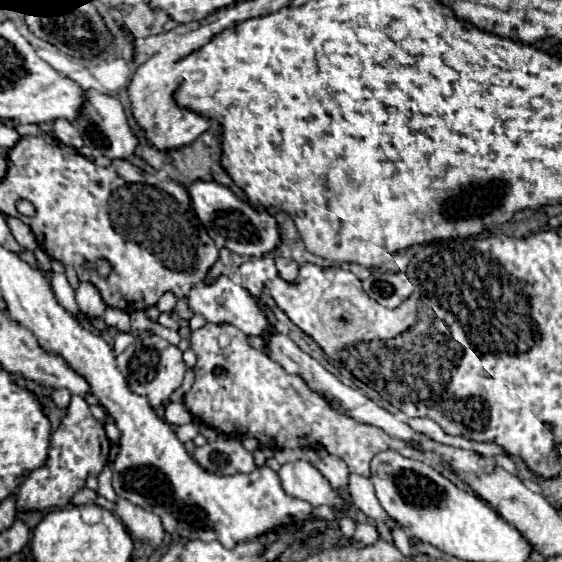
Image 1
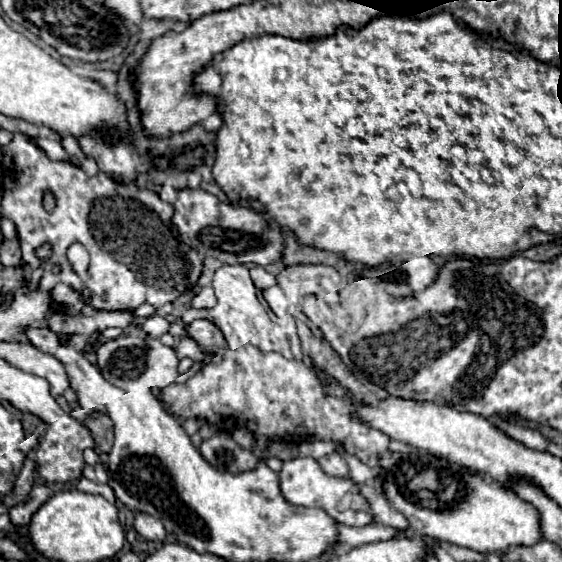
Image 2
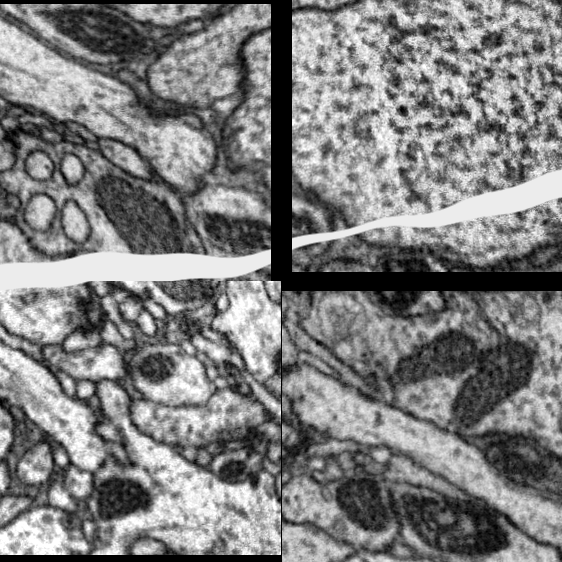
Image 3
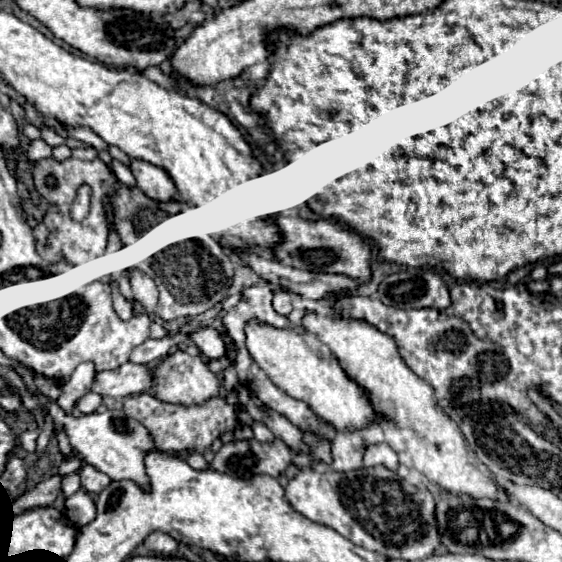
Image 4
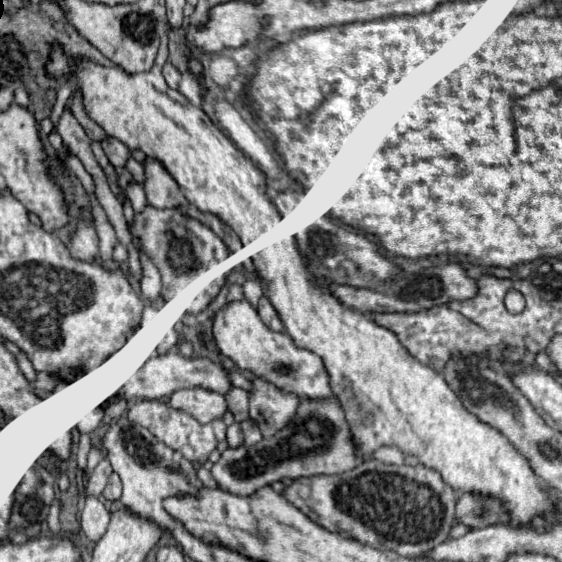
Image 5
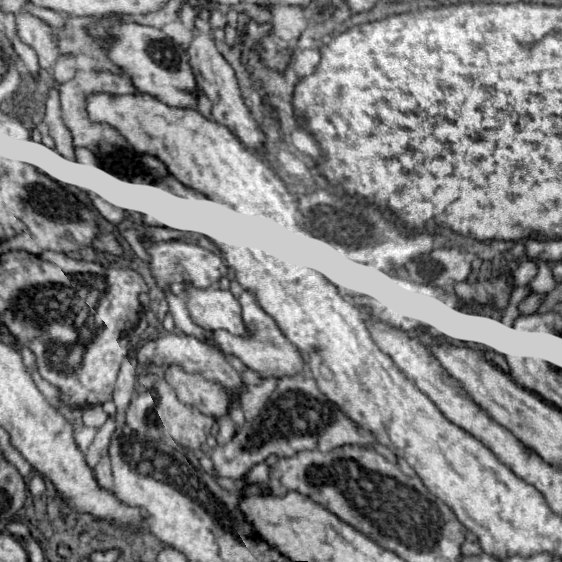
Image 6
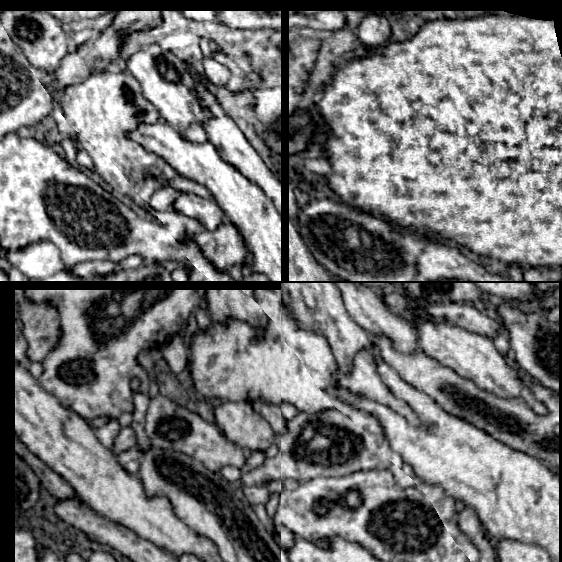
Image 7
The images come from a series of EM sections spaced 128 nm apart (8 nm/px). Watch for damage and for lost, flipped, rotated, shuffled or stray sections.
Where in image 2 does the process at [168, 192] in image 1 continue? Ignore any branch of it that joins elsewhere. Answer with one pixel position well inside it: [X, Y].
[139, 259]

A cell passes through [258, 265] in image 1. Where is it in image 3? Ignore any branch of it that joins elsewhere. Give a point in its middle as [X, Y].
[257, 329]

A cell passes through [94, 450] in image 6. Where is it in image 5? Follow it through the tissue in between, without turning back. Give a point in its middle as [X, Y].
[101, 475]

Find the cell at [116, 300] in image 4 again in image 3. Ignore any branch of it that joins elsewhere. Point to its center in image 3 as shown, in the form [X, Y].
[111, 308]

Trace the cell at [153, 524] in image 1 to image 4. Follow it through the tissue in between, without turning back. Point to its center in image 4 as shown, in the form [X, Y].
[162, 544]

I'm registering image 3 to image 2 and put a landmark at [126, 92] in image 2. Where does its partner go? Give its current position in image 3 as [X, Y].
[123, 85]

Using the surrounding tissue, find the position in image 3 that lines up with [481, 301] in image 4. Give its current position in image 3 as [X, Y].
[492, 309]

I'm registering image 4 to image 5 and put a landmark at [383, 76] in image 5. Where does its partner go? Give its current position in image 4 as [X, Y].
[388, 75]

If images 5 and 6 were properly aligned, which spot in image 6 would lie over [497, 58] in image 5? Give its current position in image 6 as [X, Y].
[486, 48]

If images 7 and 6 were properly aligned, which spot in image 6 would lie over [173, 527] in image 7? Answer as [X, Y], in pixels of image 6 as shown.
[152, 524]

